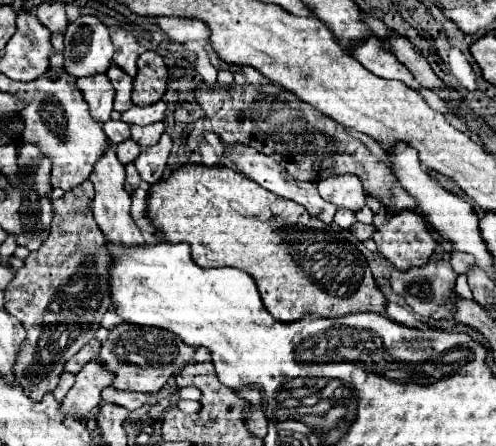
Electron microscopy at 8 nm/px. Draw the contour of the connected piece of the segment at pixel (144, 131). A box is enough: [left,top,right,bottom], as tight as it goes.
[131,121,165,147]

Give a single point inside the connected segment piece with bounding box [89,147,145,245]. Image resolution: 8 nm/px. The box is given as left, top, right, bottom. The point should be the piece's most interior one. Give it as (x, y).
(111, 205)

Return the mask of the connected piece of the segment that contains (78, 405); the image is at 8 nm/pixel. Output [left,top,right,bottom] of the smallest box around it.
[61,361,113,421]

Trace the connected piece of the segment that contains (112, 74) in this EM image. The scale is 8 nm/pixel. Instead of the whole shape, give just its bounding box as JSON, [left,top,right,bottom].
[107,65,133,113]

